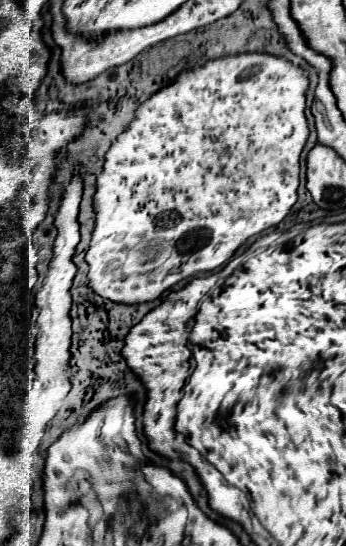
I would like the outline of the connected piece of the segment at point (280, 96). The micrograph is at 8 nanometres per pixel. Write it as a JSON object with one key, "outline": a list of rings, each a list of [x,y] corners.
{"outline":[[[237,53],[237,55],[225,55],[217,59],[209,59],[203,65],[197,65],[193,69],[181,71],[175,81],[155,91],[147,101],[143,101],[135,109],[133,121],[125,127],[123,133],[111,143],[111,147],[105,153],[105,165],[101,175],[97,177],[97,191],[95,191],[95,229],[87,251],[87,263],[89,263],[89,289],[93,289],[95,295],[109,299],[113,303],[123,305],[139,305],[155,301],[163,291],[171,289],[171,279],[189,279],[197,273],[215,271],[217,267],[225,265],[235,251],[247,243],[251,237],[263,233],[269,227],[275,227],[283,221],[283,217],[291,211],[291,207],[297,201],[297,187],[299,187],[299,157],[309,137],[307,117],[305,117],[305,93],[309,89],[309,75],[303,67],[293,65],[287,57],[273,55],[273,53]]]}

